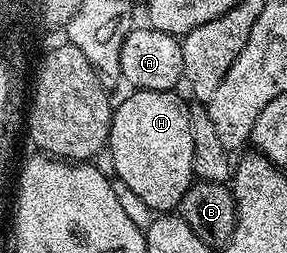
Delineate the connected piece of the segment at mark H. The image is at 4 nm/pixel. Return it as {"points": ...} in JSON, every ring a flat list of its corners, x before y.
{"points":[[133,90,130,96,113,109,113,121,109,127,111,158,115,158,116,179,122,180,154,213,169,214,180,205,183,194,187,194,195,177,192,170,192,136,188,103,177,97,176,91,156,92,155,90]]}

